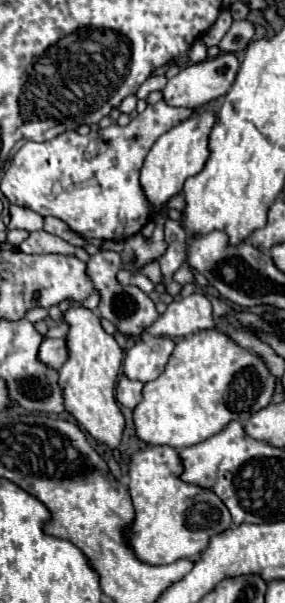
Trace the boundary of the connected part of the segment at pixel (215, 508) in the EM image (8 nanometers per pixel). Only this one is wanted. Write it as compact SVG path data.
M148 446L130 456L128 492L136 514L126 530L126 542L140 562L160 566L184 558L194 560L206 548L210 536L232 524L224 502L212 490L182 482L180 472L178 452L170 446Z

